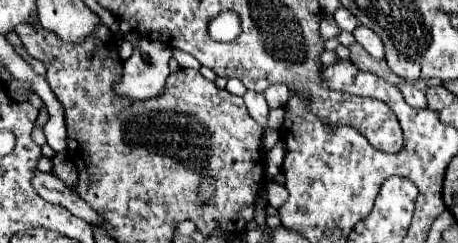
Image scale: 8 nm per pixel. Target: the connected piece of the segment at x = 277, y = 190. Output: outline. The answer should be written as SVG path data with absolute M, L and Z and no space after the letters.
M270 183L268 185L268 203L274 207L274 209L280 209L284 203L288 201L288 191L282 187L282 185L278 185L278 183Z

